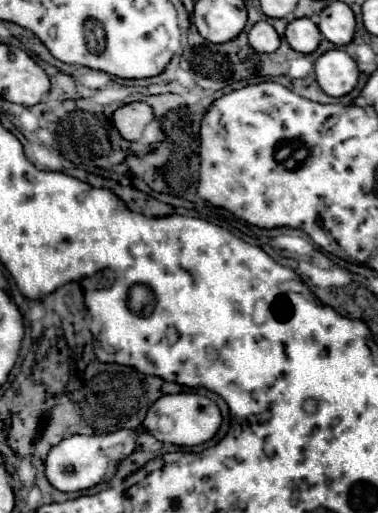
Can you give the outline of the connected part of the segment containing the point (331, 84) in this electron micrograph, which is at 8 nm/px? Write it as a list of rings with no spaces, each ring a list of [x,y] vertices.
[[[339,48],[325,52],[315,62],[315,74],[321,90],[329,96],[349,94],[359,80],[357,62]]]

